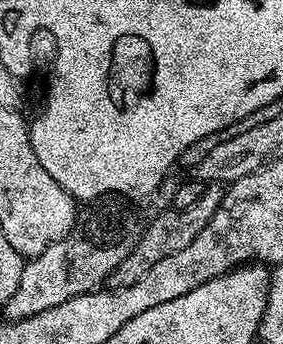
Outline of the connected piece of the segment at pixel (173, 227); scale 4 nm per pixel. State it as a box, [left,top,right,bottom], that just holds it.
[110,183,224,288]

